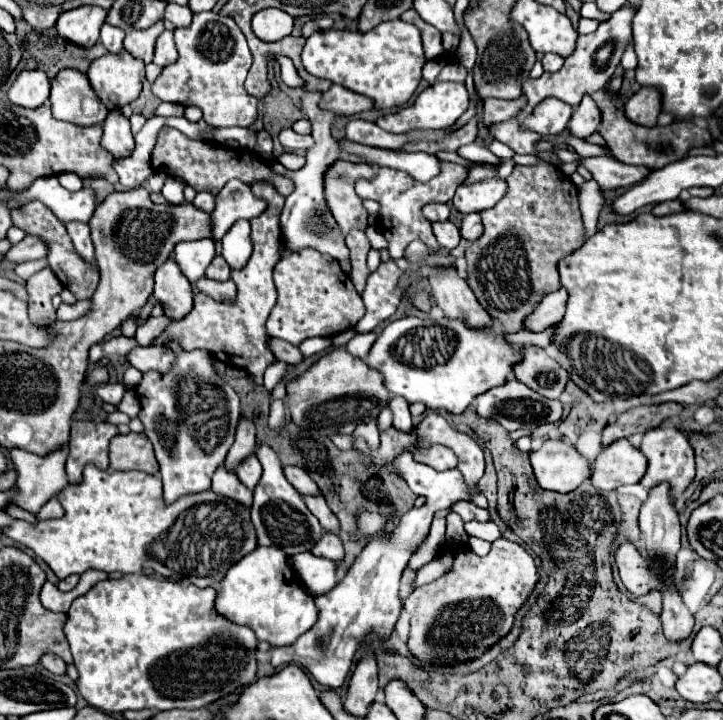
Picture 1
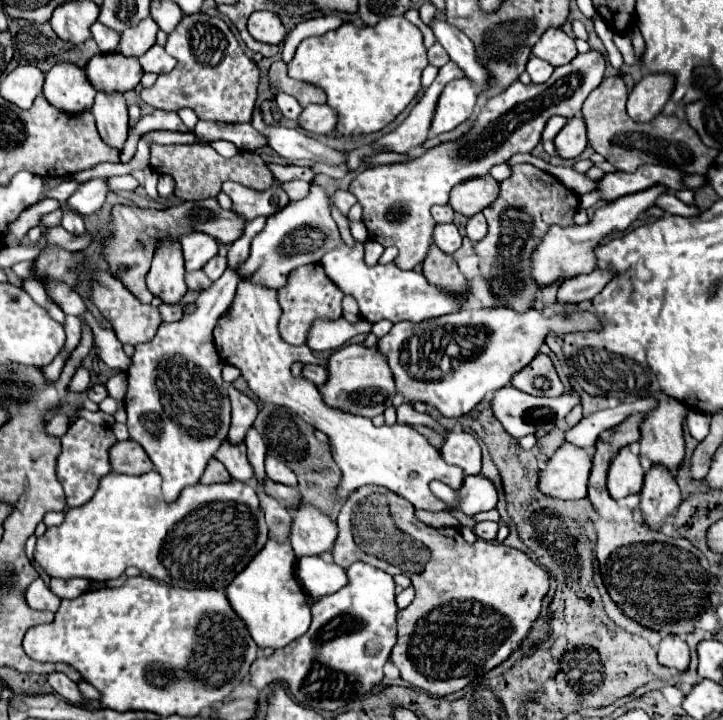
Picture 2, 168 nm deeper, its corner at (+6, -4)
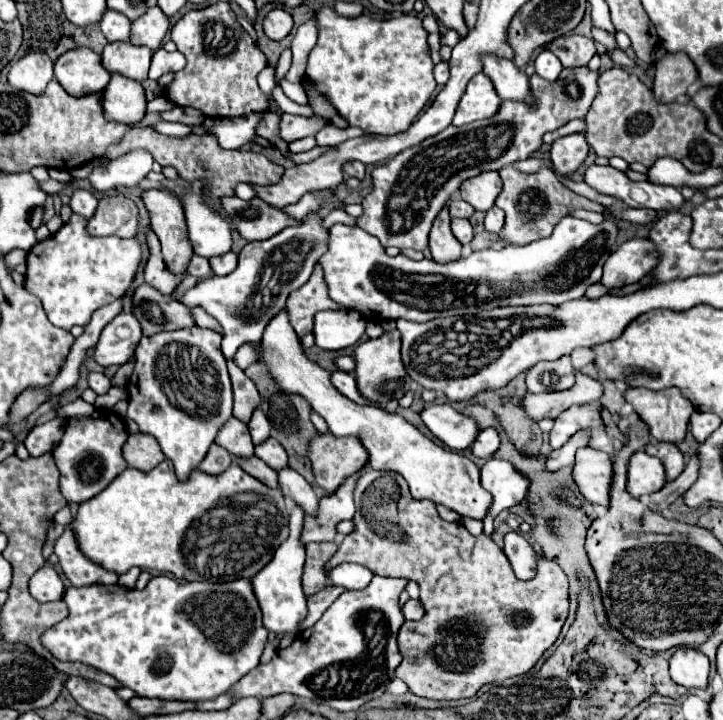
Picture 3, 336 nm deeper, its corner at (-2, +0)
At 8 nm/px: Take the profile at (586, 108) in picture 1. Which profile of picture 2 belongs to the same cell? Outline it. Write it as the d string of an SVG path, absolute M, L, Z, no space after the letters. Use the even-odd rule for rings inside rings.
M581 116L571 118L563 130L555 136L555 146L557 154L561 158L577 158L585 146L587 146L587 130L585 130L585 120Z

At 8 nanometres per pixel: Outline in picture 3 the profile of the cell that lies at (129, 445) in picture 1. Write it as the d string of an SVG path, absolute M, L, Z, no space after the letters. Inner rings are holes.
M143 432L129 434L129 440L123 446L123 458L131 468L137 470L153 470L157 464L165 460L157 440Z

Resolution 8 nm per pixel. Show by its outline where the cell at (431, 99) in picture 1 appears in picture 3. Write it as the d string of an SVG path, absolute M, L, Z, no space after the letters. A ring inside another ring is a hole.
M477 74L471 78L467 92L463 94L455 118L453 118L453 126L463 126L463 124L471 124L475 120L485 120L495 116L495 112L499 112L499 104L503 100L497 96L495 86L491 84L491 78L487 74Z

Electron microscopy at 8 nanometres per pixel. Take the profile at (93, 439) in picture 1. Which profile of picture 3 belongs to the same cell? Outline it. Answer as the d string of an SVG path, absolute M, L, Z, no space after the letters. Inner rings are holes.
M95 410L91 416L67 418L61 442L53 448L53 460L61 472L59 490L63 498L71 502L85 502L105 490L115 476L119 476L127 462L123 460L121 448L127 442L127 426L121 416L111 410Z

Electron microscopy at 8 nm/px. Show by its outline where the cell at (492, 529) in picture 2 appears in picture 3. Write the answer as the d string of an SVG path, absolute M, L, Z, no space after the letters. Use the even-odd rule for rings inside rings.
M517 532L505 536L505 556L509 558L513 572L519 580L531 580L537 572L537 552L535 548Z

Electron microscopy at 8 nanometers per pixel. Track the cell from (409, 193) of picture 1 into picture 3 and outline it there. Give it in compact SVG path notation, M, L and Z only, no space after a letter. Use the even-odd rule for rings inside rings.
M565 68L561 76L555 82L547 82L541 76L531 76L531 92L539 104L539 108L521 104L521 102L503 102L501 110L487 120L471 122L467 126L447 126L447 130L439 132L437 136L431 136L423 140L421 144L403 150L397 154L389 164L375 166L373 170L373 192L363 198L363 214L357 218L357 226L369 232L371 236L379 238L379 242L387 246L397 248L413 248L413 250L425 250L427 248L427 236L431 230L431 224L439 210L445 206L445 202L459 190L461 180L473 178L487 170L501 170L503 166L529 158L541 144L543 134L553 132L567 122L575 118L585 118L589 112L595 94L597 94L597 72L591 72L589 68Z

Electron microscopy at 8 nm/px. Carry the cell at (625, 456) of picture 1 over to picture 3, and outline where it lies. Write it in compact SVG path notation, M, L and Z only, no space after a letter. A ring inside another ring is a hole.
M643 450L631 456L629 472L627 472L627 492L633 498L639 498L643 494L653 494L661 490L665 482L667 482L667 476L661 460L645 454Z

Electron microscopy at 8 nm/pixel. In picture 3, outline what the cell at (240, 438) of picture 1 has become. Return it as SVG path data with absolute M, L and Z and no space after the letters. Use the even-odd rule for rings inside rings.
M229 358L229 376L233 382L233 416L241 422L247 422L247 418L253 414L253 410L259 406L259 392L251 378L245 376L245 372Z

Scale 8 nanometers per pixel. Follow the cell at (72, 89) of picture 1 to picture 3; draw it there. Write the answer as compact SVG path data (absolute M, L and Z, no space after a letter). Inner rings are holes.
M73 48L55 60L55 78L71 96L101 92L111 74L103 68L101 56L89 48Z

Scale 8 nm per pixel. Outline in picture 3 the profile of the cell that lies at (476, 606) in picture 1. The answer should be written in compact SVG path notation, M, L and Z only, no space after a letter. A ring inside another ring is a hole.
M363 472L363 476L359 476L359 480L355 482L355 506L357 506L357 514L353 518L357 530L349 536L345 536L345 540L341 542L337 554L327 562L327 570L343 564L343 562L357 562L357 564L363 564L371 570L375 570L377 574L383 574L387 578L407 578L407 580L413 580L419 584L419 590L421 590L421 604L425 608L425 616L417 622L405 622L399 630L399 652L403 656L395 676L401 678L409 690L417 696L423 696L423 698L431 698L431 700L463 700L463 698L471 698L479 692L479 688L483 684L493 684L493 682L501 682L501 680L507 680L507 678L513 678L513 676L521 676L521 674L527 674L535 664L537 660L545 654L545 650L549 646L553 646L553 642L559 638L559 632L563 628L563 622L569 614L569 580L567 576L563 574L563 570L551 562L551 560L545 560L539 556L539 570L537 570L537 576L529 582L521 582L515 578L513 574L513 568L509 564L509 560L505 558L503 550L491 540L487 538L485 534L481 536L473 536L465 530L463 526L463 532L457 532L459 526L457 524L451 524L451 522L445 522L443 518L439 518L437 510L435 510L435 504L431 504L431 500L413 500L413 496L409 494L409 486L407 482L399 476L399 474L393 474L393 472Z

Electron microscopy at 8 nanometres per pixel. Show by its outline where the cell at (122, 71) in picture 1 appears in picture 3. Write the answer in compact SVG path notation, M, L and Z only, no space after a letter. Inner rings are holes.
M111 42L105 46L101 58L103 58L103 66L111 74L117 72L137 82L143 82L147 80L151 54L153 52L147 46L133 46L131 42L123 42L123 44Z

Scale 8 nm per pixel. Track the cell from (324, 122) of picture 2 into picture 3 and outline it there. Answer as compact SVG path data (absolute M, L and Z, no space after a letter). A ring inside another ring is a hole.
M281 114L279 122L279 138L285 140L287 144L305 136L315 136L321 126L325 126L327 120L319 116L303 118L303 116L291 116L291 114Z

